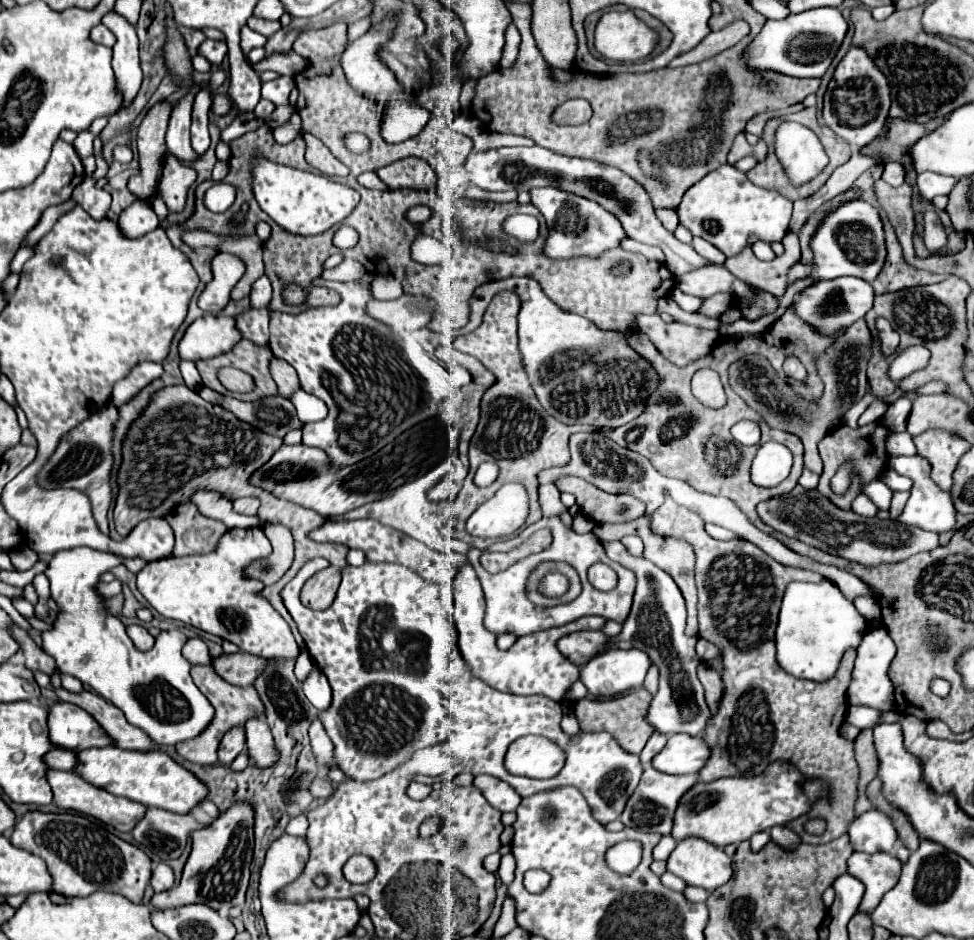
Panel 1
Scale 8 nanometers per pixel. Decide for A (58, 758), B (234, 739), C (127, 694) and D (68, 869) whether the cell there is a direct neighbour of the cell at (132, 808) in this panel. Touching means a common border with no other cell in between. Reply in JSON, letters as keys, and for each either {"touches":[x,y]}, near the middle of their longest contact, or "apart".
{"A":{"touches":[62,769]},"B":"apart","C":"apart","D":{"touches":[85,815]}}

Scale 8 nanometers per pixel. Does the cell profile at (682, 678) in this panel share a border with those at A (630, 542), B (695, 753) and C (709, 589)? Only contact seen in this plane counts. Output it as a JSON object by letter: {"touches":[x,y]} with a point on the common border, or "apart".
{"A":{"touches":[628,551]},"B":{"touches":[685,733]},"C":{"touches":[704,696]}}

